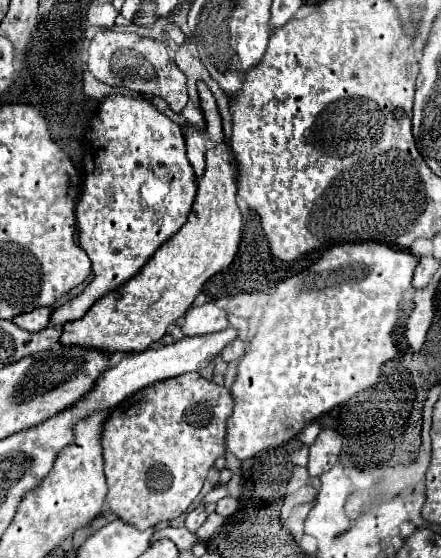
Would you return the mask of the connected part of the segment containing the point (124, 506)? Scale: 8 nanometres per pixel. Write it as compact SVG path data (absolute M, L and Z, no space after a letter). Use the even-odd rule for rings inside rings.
M184 373L136 391L124 399L106 419L102 433L104 473L108 483L106 503L128 525L150 529L160 521L182 515L202 489L208 465L224 455L226 419L232 413L232 395L226 387L202 379L198 373Z

